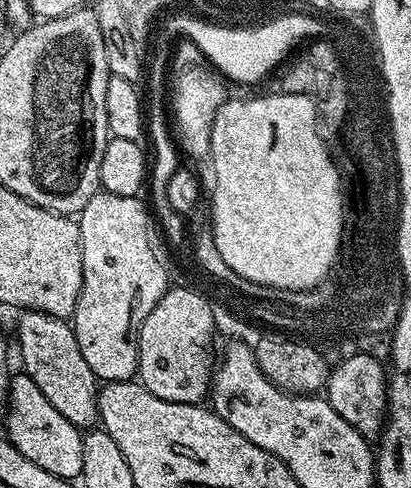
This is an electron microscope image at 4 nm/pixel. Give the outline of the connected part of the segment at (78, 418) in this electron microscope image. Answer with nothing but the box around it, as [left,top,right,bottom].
[18,311,100,430]

